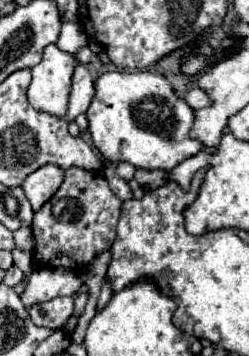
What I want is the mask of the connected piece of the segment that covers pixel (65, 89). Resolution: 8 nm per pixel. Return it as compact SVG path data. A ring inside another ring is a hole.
M48 45L42 61L32 69L32 83L28 87L30 105L38 111L64 117L74 67L76 57L72 53L64 53L56 45Z

